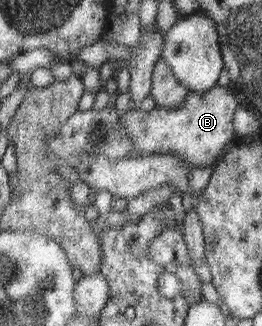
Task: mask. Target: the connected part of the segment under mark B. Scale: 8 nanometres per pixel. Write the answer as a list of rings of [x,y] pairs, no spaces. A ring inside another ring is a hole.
[[[232,85],[217,86],[206,93],[191,92],[178,109],[157,106],[148,112],[131,105],[121,116],[121,122],[133,137],[132,155],[176,154],[193,167],[217,163],[237,137],[235,115],[240,105],[244,105],[244,101],[240,101],[240,97],[231,90]]]

